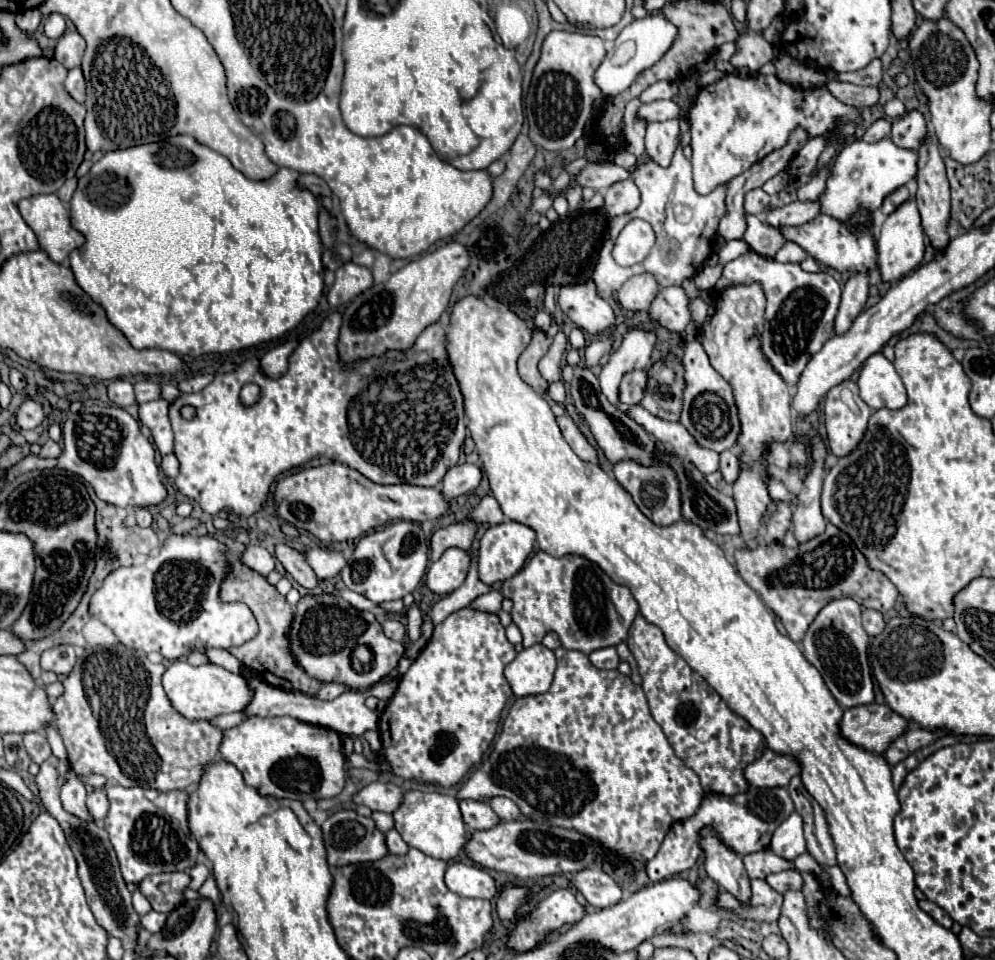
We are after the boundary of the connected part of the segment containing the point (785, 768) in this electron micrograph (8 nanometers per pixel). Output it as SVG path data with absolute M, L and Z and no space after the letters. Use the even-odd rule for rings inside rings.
M766 749L760 759L746 767L744 775L752 787L786 787L800 771L800 761L792 755L780 755Z

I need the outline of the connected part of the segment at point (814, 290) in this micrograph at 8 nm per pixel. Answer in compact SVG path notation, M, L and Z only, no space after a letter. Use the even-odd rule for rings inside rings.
M748 251L724 267L714 289L722 293L730 287L752 283L758 283L766 295L760 349L784 383L788 387L796 387L804 367L808 365L808 359L834 335L834 319L840 305L840 285L830 273L806 273L798 263L778 263L776 259L766 259L754 251Z

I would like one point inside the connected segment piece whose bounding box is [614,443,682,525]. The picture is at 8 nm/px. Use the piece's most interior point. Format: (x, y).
(655, 488)

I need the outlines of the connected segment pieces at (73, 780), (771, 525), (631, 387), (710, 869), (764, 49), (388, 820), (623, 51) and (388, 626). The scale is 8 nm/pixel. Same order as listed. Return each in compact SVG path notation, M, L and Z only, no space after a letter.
M66 773L66 779L68 781L64 783L62 793L60 793L62 807L82 821L92 821L92 817L86 809L86 789L84 789L82 779L78 779L74 773Z
M776 503L776 513L770 517L770 521L766 525L764 541L766 543L782 543L784 533L790 527L790 519L792 519L792 509L786 503Z
M632 371L632 373L624 375L622 385L620 385L620 403L638 405L644 397L646 383L648 383L646 371Z
M702 831L700 845L704 847L704 867L708 877L712 877L724 891L736 897L742 905L748 905L752 897L750 879L744 871L742 857L728 851L712 831Z
M740 35L736 39L736 45L740 47L738 53L730 59L734 67L748 67L752 73L758 73L758 69L772 61L772 45L764 37L756 35Z
M372 813L372 819L376 821L376 827L384 833L394 829L394 817L390 813Z
M650 13L644 19L634 19L628 27L624 27L614 43L614 49L606 55L606 59L596 69L596 75L594 75L594 81L602 89L604 97L614 97L626 91L642 71L650 69L662 59L662 55L672 47L676 35L678 35L678 27L658 13L656 15Z
M384 619L382 629L384 629L386 637L390 637L394 641L404 641L404 637L406 637L406 625L400 623L398 619Z

